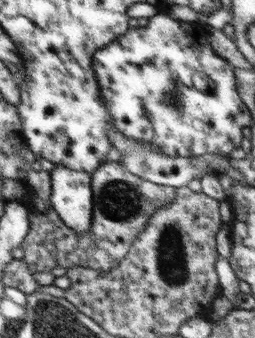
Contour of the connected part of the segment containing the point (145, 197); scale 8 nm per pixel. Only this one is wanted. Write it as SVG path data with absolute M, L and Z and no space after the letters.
M120 161L105 163L92 177L95 210L93 225L89 232L72 230L61 218L52 205L52 173L36 174L36 190L25 205L30 209L31 229L21 247L23 259L30 271L50 272L54 266L63 269L84 267L96 271L112 271L120 266L123 259L131 252L132 245L147 229L149 219L162 207L170 206L176 199L176 187L150 182L128 172Z

